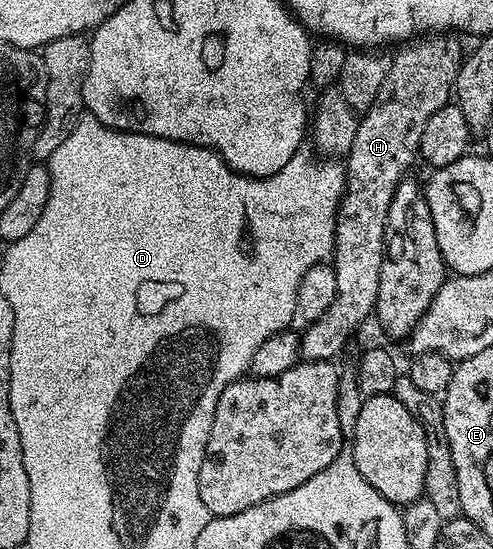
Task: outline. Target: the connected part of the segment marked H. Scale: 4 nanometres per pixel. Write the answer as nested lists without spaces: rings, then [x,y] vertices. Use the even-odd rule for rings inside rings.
[[[430,34],[430,35],[427,35],[425,37],[425,40],[427,39],[426,44],[411,43],[409,46],[406,46],[406,47],[411,46],[411,48],[406,48],[406,49],[403,50],[403,52],[398,52],[398,53],[395,54],[395,56],[392,56],[392,59],[390,60],[390,68],[389,68],[388,71],[386,71],[386,77],[384,78],[384,82],[380,86],[380,94],[378,95],[378,100],[374,103],[374,105],[372,105],[372,107],[369,108],[368,111],[366,111],[366,113],[364,113],[364,115],[361,117],[361,119],[359,119],[358,129],[356,130],[356,138],[352,142],[352,146],[350,147],[349,153],[345,157],[345,160],[344,160],[344,167],[346,169],[346,190],[342,194],[342,203],[339,204],[339,206],[338,206],[338,214],[337,214],[337,217],[334,221],[334,255],[332,257],[332,267],[334,269],[334,273],[336,274],[336,298],[334,298],[332,300],[332,306],[328,306],[328,310],[324,310],[324,314],[320,314],[320,318],[316,318],[315,320],[309,321],[309,324],[308,324],[307,328],[310,328],[310,329],[308,329],[306,333],[304,331],[301,333],[301,336],[300,336],[300,356],[301,356],[302,360],[329,360],[329,361],[333,361],[335,359],[334,355],[336,355],[337,352],[340,351],[341,348],[344,347],[345,344],[349,342],[350,335],[352,335],[353,332],[356,331],[357,328],[360,327],[361,324],[364,323],[365,320],[369,318],[369,316],[370,316],[370,319],[371,319],[371,317],[373,317],[375,315],[376,309],[378,307],[378,295],[380,294],[380,270],[382,269],[382,256],[383,256],[383,254],[386,253],[386,223],[388,222],[388,210],[392,206],[392,198],[396,194],[396,190],[400,186],[400,182],[404,179],[407,179],[407,176],[408,176],[409,172],[406,172],[406,171],[408,171],[409,168],[413,166],[414,156],[415,156],[415,160],[416,160],[416,157],[419,155],[418,147],[420,146],[420,134],[424,134],[424,126],[428,126],[428,118],[432,118],[432,114],[436,114],[436,110],[440,110],[442,107],[444,107],[444,105],[446,105],[448,103],[451,103],[452,93],[453,93],[453,90],[454,90],[454,79],[456,79],[456,77],[458,77],[458,65],[461,64],[463,59],[464,59],[464,48],[463,48],[463,52],[462,52],[461,46],[458,45],[457,42],[453,40],[453,38],[455,39],[455,37],[453,35],[450,35],[450,34]]]

